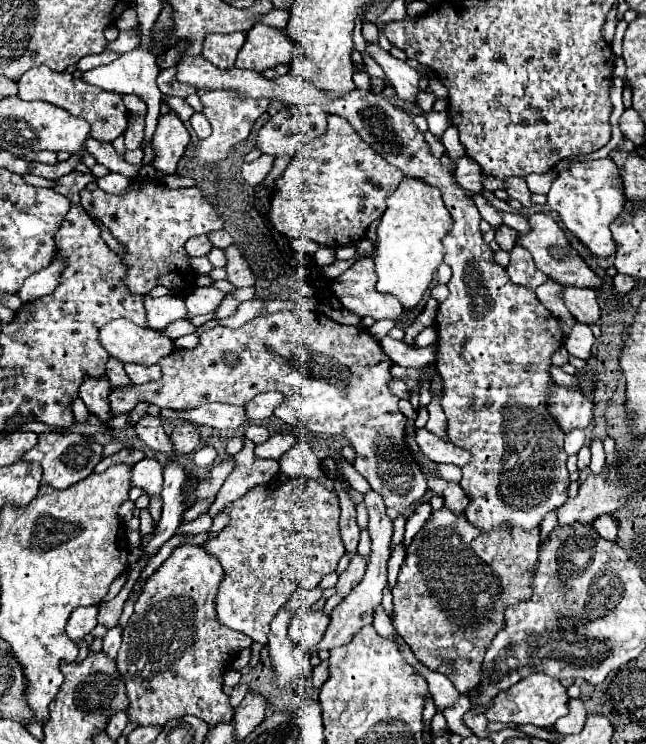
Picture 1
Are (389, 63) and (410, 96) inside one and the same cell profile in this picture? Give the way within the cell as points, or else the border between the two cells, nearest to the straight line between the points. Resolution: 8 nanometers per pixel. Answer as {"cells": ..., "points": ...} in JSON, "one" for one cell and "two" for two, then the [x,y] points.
{"cells":"one","points":[[399,81]]}

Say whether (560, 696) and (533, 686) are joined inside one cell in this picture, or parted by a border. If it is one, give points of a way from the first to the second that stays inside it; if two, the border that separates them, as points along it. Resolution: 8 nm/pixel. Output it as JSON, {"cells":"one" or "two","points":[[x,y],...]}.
{"cells":"one","points":[[560,695]]}

